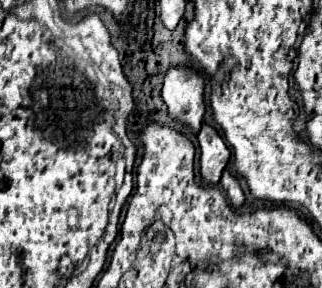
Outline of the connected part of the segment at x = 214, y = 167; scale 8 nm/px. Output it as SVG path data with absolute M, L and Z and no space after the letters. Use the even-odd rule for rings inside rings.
M202 124L198 132L198 142L200 142L200 174L204 182L218 184L220 174L226 168L226 162L230 158L230 150L224 144L222 136L210 126Z

